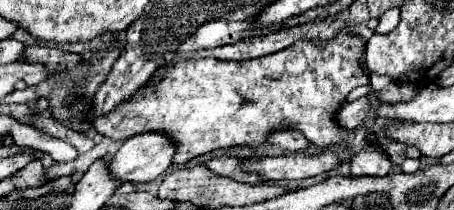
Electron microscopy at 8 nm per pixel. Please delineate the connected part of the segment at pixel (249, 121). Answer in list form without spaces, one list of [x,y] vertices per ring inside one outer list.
[[[340,31],[332,41],[296,41],[284,51],[248,59],[248,61],[222,61],[222,59],[186,59],[168,67],[164,73],[152,77],[150,83],[142,85],[134,95],[130,95],[120,107],[108,115],[98,115],[92,119],[92,127],[112,141],[126,141],[128,137],[140,133],[164,133],[176,147],[174,163],[186,163],[202,153],[214,149],[226,149],[234,145],[260,147],[268,141],[268,133],[276,129],[298,129],[308,141],[320,141],[320,147],[326,147],[326,141],[348,139],[356,149],[350,171],[354,177],[362,175],[388,175],[392,163],[388,157],[378,151],[374,145],[368,145],[368,133],[362,129],[344,131],[336,125],[334,113],[346,99],[352,89],[368,85],[368,73],[362,69],[360,59],[364,51],[364,39],[354,37],[346,31]]]

